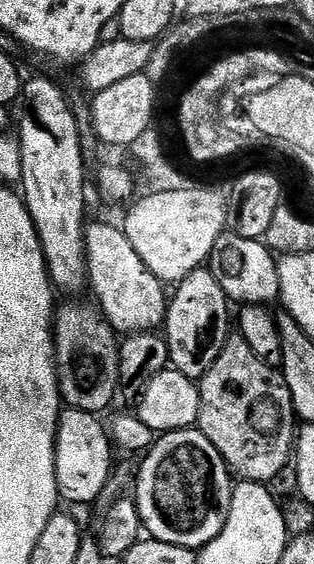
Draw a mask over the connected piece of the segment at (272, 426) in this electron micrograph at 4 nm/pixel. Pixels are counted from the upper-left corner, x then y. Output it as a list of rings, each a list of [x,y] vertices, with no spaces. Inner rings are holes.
[[[231,334],[227,337],[227,345],[221,350],[221,354],[217,358],[217,362],[213,362],[213,366],[198,381],[199,385],[199,423],[198,431],[205,434],[205,438],[209,438],[209,442],[213,442],[213,446],[217,446],[217,450],[221,454],[221,458],[226,462],[228,469],[240,481],[254,480],[256,484],[267,484],[275,480],[283,472],[283,467],[290,465],[293,460],[293,449],[295,446],[295,438],[297,435],[297,417],[295,407],[293,406],[293,398],[289,394],[289,386],[285,382],[282,371],[279,368],[271,368],[265,362],[261,362],[261,358],[257,358],[253,354],[253,350],[249,350],[249,346],[243,343],[243,337],[238,334]]]

